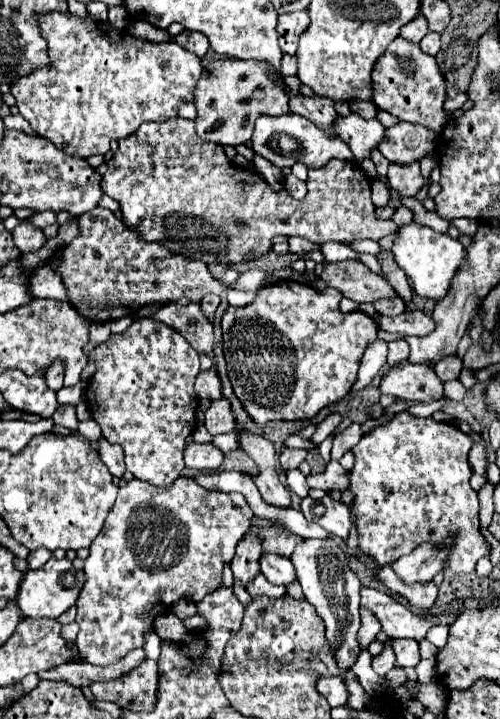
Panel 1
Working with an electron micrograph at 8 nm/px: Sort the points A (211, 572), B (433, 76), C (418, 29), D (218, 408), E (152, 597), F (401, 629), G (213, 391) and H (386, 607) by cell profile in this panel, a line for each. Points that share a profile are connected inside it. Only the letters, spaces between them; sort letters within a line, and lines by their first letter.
A E
B
C
D
F H
G

